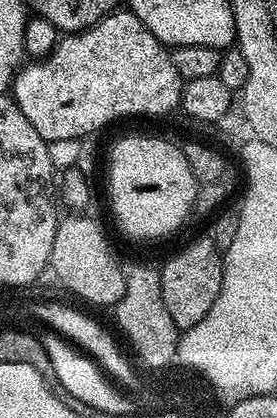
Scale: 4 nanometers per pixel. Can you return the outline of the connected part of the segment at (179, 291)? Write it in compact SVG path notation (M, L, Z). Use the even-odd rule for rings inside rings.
M213 240L194 241L187 249L182 249L166 266L161 266L162 290L164 303L168 307L168 315L176 323L179 331L191 329L208 311L212 311L212 303L216 303L216 295L220 295L222 286L222 262L219 250L214 248Z

